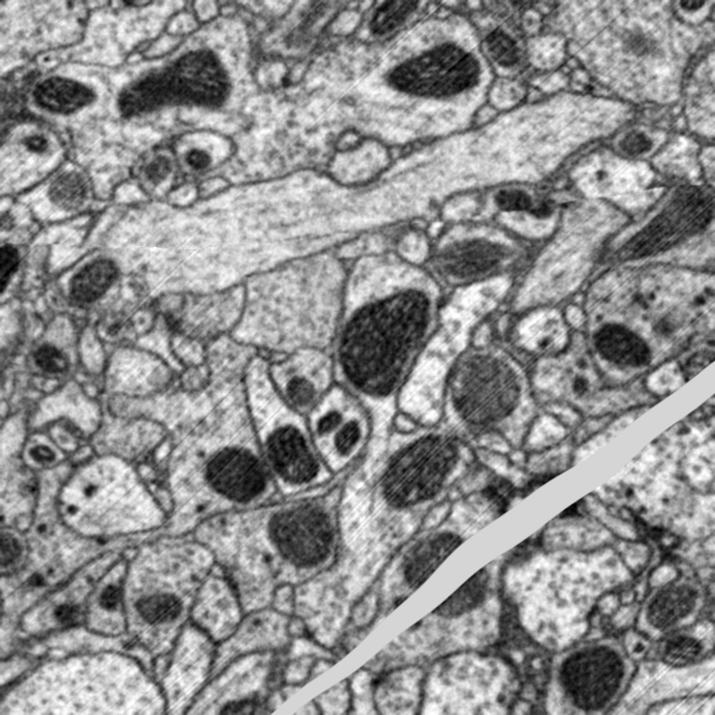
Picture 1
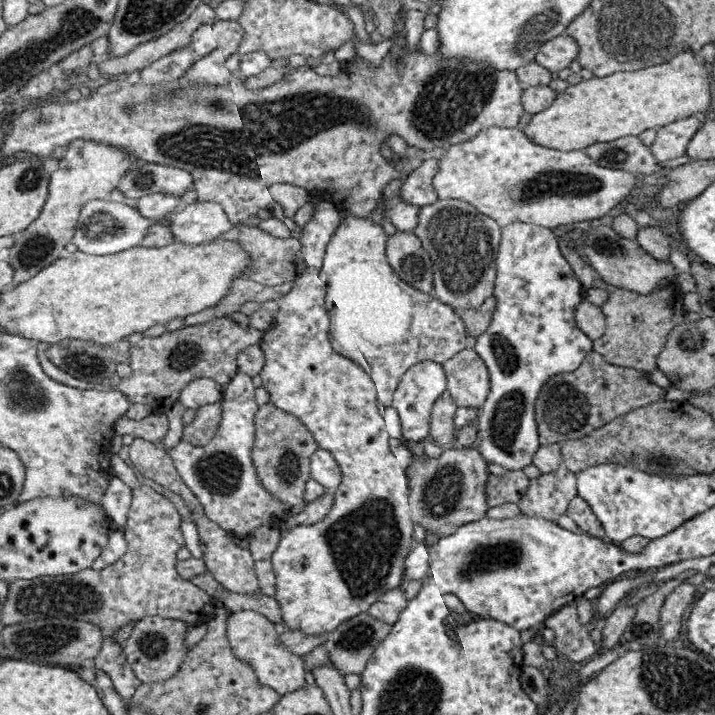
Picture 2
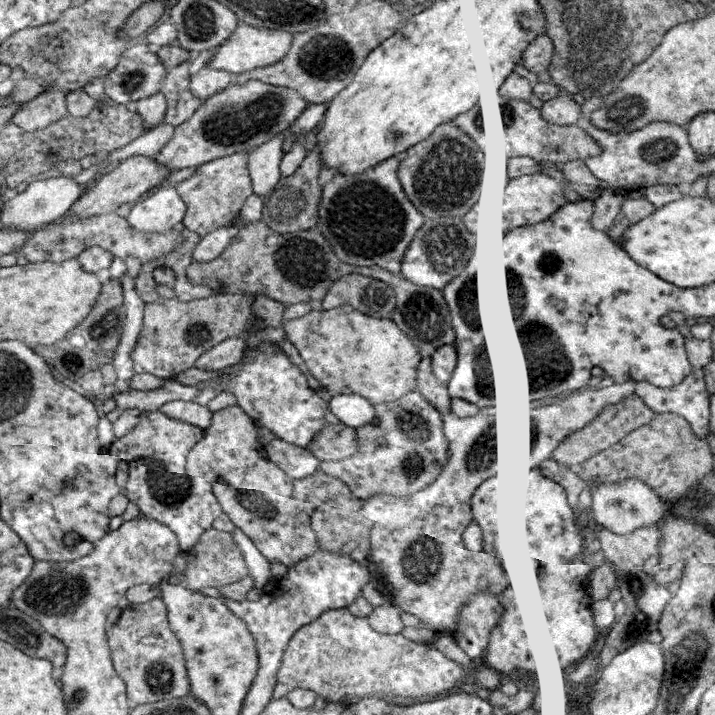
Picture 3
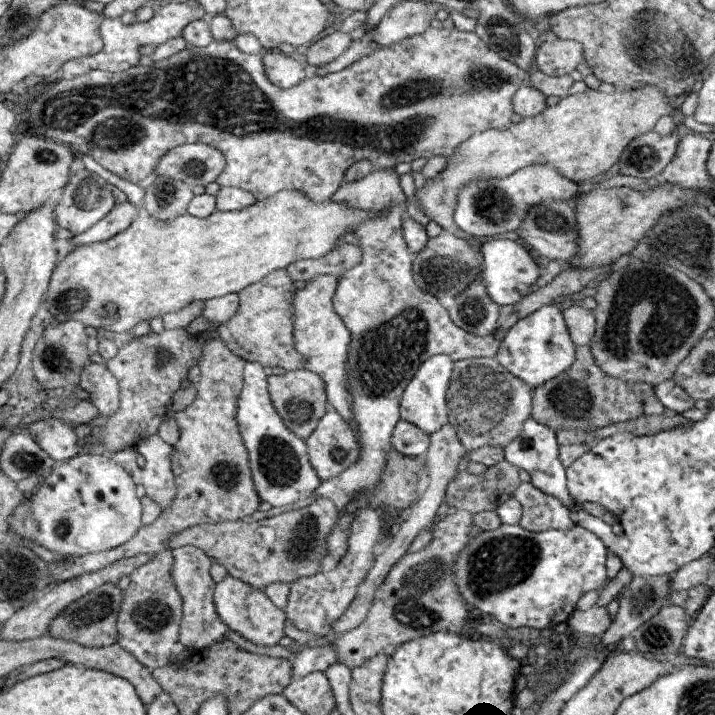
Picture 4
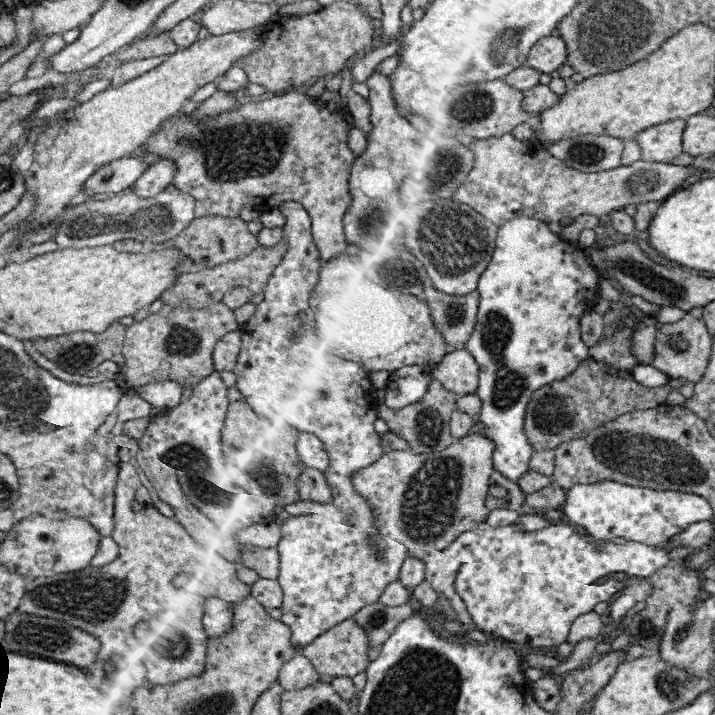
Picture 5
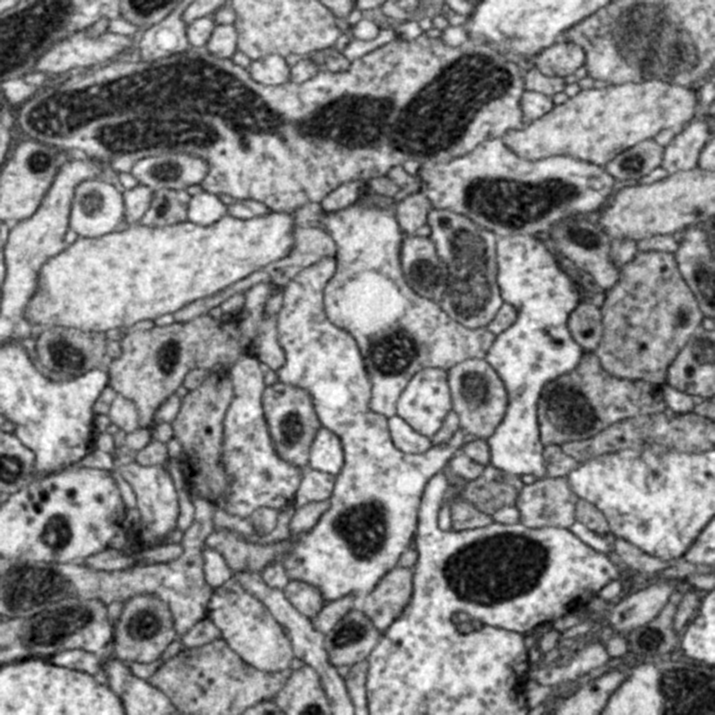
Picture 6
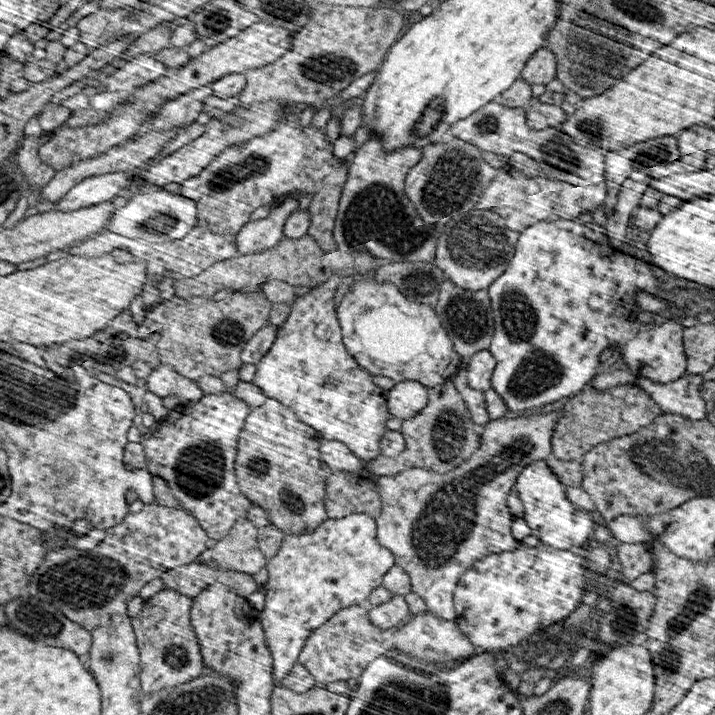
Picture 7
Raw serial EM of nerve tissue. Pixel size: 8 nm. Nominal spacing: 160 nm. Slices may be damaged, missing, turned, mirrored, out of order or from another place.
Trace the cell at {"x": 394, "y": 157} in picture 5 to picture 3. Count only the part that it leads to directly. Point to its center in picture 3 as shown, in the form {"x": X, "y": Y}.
{"x": 366, "y": 218}

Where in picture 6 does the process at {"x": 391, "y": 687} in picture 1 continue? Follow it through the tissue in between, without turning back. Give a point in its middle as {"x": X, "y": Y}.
{"x": 355, "y": 681}

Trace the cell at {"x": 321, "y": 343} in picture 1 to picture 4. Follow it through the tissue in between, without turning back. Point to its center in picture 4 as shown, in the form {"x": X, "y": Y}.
{"x": 261, "y": 331}

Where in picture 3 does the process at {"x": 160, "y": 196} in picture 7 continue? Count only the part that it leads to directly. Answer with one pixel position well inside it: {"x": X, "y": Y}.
{"x": 158, "y": 213}

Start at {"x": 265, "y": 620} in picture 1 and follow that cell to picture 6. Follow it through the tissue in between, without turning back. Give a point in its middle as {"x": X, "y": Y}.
{"x": 211, "y": 683}

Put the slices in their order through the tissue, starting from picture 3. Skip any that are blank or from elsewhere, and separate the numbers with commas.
3, 7, 5, 2, 6, 4, 1

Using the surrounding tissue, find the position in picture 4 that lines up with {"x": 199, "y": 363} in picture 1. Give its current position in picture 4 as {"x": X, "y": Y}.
{"x": 194, "y": 370}

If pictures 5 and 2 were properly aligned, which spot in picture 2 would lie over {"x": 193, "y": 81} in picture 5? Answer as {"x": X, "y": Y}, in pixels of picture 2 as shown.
{"x": 214, "y": 89}

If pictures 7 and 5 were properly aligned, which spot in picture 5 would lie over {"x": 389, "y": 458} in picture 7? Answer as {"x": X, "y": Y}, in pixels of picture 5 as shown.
{"x": 367, "y": 453}

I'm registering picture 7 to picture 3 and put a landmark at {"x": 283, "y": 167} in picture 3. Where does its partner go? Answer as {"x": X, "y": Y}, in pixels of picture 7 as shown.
{"x": 299, "y": 172}

